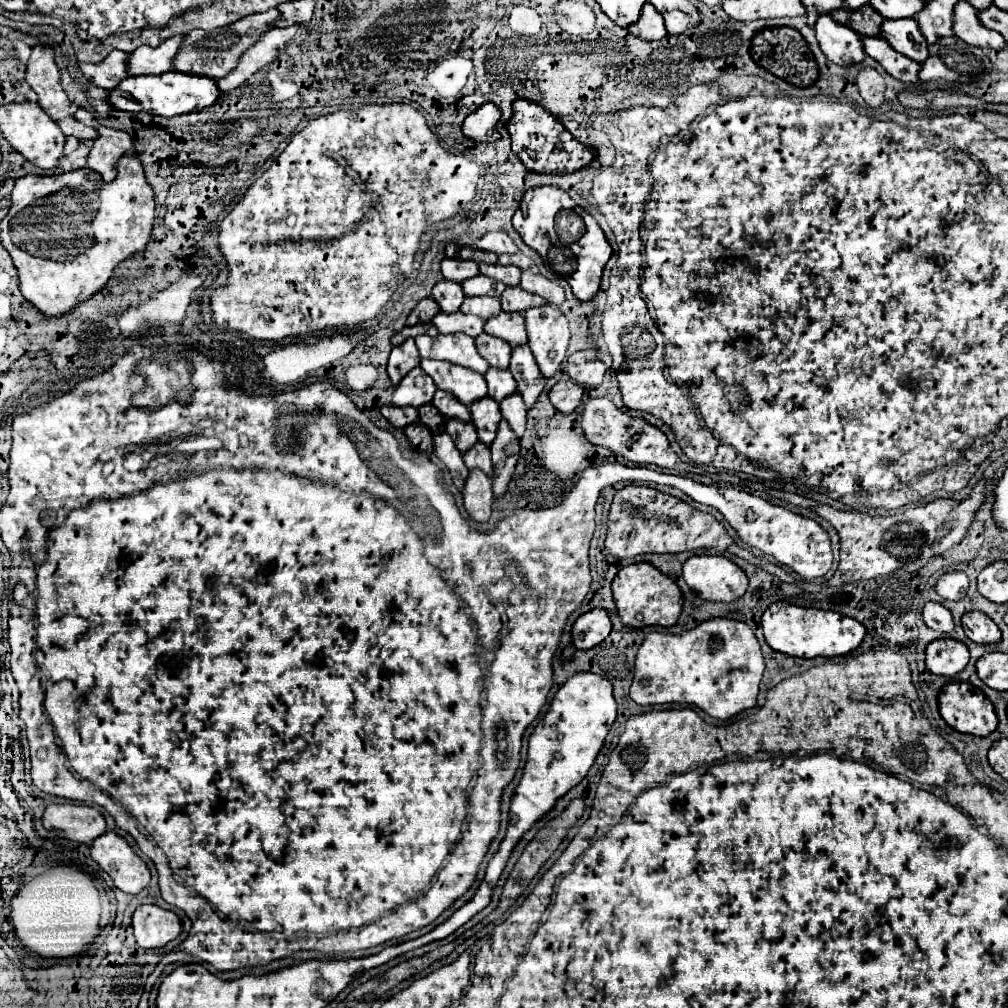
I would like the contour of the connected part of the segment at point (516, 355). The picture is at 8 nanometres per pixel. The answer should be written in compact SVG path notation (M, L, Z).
M527 344L513 348L509 370L517 382L517 390L521 392L523 402L527 406L535 404L545 386L545 378L543 378L541 370L531 354L531 348Z

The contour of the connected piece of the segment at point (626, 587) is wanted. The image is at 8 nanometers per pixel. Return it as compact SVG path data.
M647 562L621 568L613 580L613 596L623 624L633 628L643 628L653 624L669 628L677 624L679 614L683 610L683 594L679 586L667 574L659 572L653 564L647 564Z

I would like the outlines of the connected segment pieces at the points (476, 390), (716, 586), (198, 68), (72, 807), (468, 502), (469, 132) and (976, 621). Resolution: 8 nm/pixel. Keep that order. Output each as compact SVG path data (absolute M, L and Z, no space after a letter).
M423 358L419 366L433 378L439 390L451 392L463 404L471 404L487 396L485 378L469 368L463 368L445 360L431 360L431 358Z
M691 556L683 564L687 586L703 600L733 602L747 592L745 572L723 556Z
M271 8L267 12L243 16L241 20L225 28L217 28L213 32L193 30L183 36L183 42L173 58L173 70L181 74L195 74L195 76L207 76L211 80L219 80L221 76L225 76L225 72L233 70L233 64L237 64L237 56L241 56L241 52L245 52L249 44L255 44L255 40L259 40L271 28L269 24L275 20L277 20L277 10Z
M49 804L43 814L43 828L57 830L63 838L91 844L105 832L105 818L83 804Z
M471 470L465 486L463 486L463 502L467 514L477 522L487 522L491 516L491 502L493 502L493 490L491 490L491 478L485 476L481 470Z
M485 102L465 118L463 134L473 142L495 142L499 138L499 132L495 130L499 116L501 110L493 102Z
M967 612L961 618L961 626L963 626L967 638L973 640L973 642L993 644L993 642L999 642L1001 640L1001 630L983 612Z

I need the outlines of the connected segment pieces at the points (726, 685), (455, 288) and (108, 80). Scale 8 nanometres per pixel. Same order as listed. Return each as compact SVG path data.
M713 618L699 626L695 626L689 632L683 634L659 634L649 632L639 646L637 660L635 660L635 678L631 684L631 700L641 706L653 706L653 704L693 704L707 712L713 718L733 718L743 710L749 710L757 704L757 692L759 682L765 670L761 646L753 634L753 630L739 620L729 618Z
M441 280L433 286L433 298L437 300L437 304L441 306L443 312L457 312L465 294L463 294L463 288L459 282Z
M111 50L103 62L99 62L99 64L81 62L79 68L81 68L83 76L89 78L95 86L109 90L109 88L115 88L123 78L127 78L125 56L127 54L121 50Z

